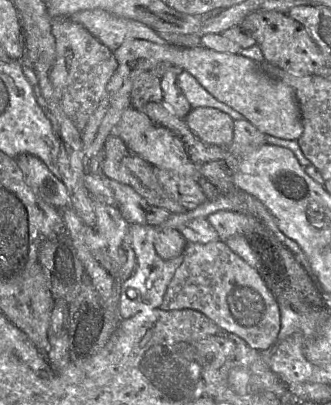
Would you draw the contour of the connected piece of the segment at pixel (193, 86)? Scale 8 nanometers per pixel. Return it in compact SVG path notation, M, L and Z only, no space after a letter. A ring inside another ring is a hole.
M189 72L178 76L178 85L191 105L191 110L201 107L214 108L229 115L233 121L245 119L239 112L216 99Z

